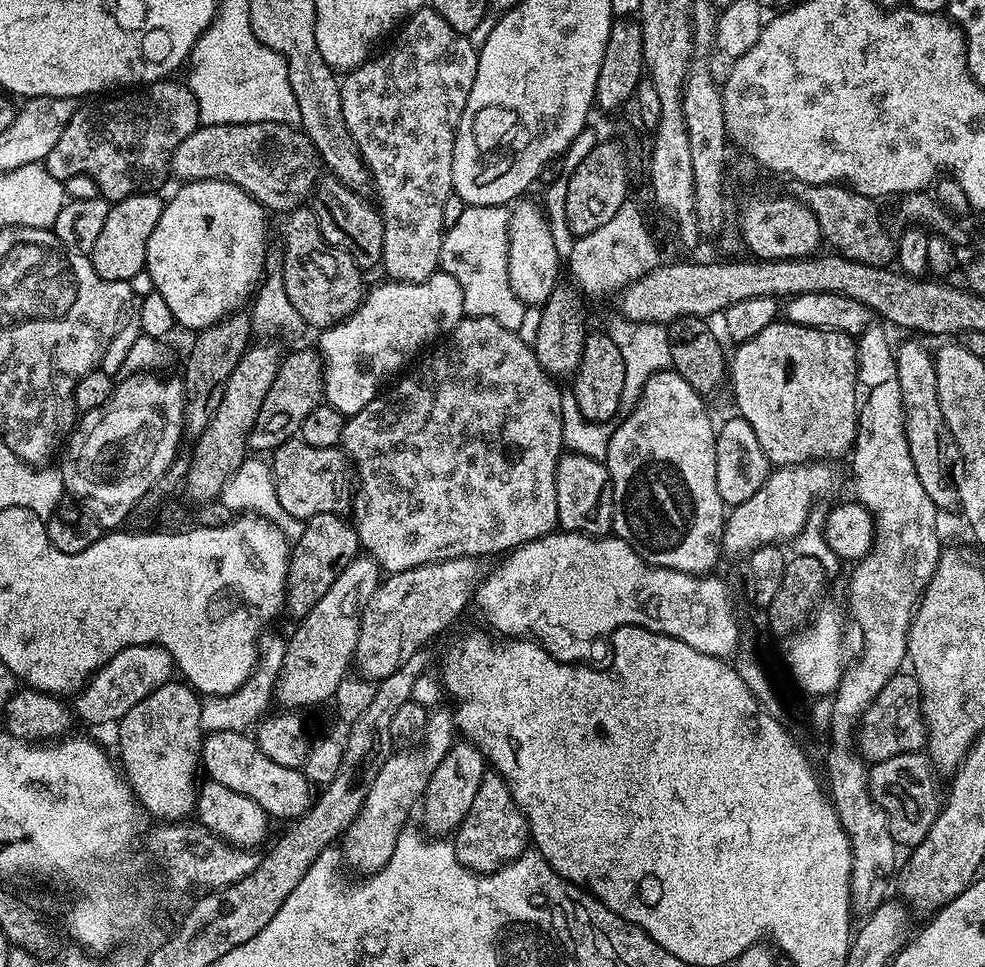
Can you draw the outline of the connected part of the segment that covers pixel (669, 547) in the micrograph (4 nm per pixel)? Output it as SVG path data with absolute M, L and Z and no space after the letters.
M674 370L656 372L646 382L644 389L640 391L640 397L636 400L632 412L617 428L611 429L612 437L608 443L608 473L612 479L612 501L614 502L614 514L612 515L612 532L619 539L628 543L630 547L638 553L647 564L653 564L659 568L669 568L679 572L690 572L693 574L708 574L713 571L716 559L722 556L722 541L724 538L724 521L726 519L726 505L722 494L718 494L718 478L714 470L716 461L716 434L717 425L712 425L712 420L708 417L708 412L704 409L705 397L699 396L686 382L686 378L679 376Z

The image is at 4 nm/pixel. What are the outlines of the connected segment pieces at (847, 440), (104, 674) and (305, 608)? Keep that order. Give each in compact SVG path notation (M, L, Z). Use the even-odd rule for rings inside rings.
M773 322L766 326L761 333L755 334L748 341L742 341L735 345L736 353L730 356L730 388L736 395L736 408L739 415L746 422L750 422L750 430L758 437L758 446L766 454L769 465L787 466L813 461L815 458L832 458L828 456L840 456L849 451L856 443L856 417L858 415L858 393L856 391L856 340L845 332L831 332L830 330L818 330L807 328L787 322Z
M156 644L124 648L118 654L114 654L114 658L110 658L110 662L106 662L92 673L87 683L75 693L76 712L88 724L115 725L126 714L130 714L130 710L134 710L134 706L138 706L138 702L142 702L142 698L146 698L146 694L154 694L154 690L158 690L158 686L169 683L173 679L172 672L174 676L174 665L165 648L159 648Z
M339 512L314 514L307 520L300 537L294 540L290 548L288 562L288 595L286 608L296 618L306 615L325 596L326 590L334 586L334 578L350 566L355 556L361 555L360 539L355 523Z

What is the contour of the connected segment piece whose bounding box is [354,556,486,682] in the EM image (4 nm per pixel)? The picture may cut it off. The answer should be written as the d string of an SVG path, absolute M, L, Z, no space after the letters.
M459 556L453 560L439 560L433 564L423 564L417 568L385 575L367 597L360 613L360 633L354 657L358 668L360 664L359 671L379 682L394 674L415 651L429 647L433 643L431 640L442 635L459 618L460 611L475 597L476 589L486 577L484 564L483 559L475 556Z

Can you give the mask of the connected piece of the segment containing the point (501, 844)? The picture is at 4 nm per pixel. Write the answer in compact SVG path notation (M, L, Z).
M495 770L485 771L478 795L460 827L455 829L456 857L471 872L496 872L503 864L517 860L530 848L530 829L524 812L514 802L514 794L507 781Z

